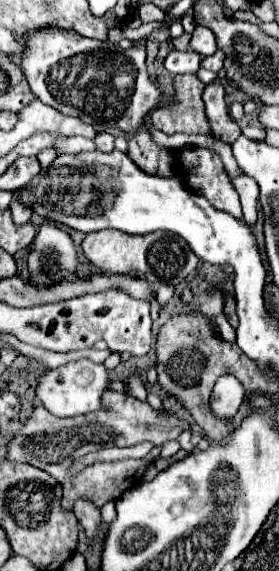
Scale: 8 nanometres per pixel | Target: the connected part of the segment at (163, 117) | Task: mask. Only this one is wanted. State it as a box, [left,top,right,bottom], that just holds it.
[152,75,210,135]

